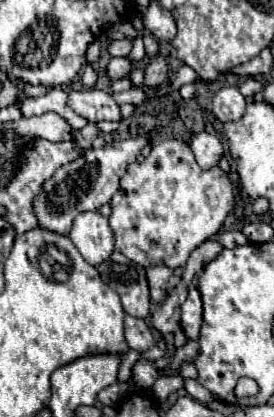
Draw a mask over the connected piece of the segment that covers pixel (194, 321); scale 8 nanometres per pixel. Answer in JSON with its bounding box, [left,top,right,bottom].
[181,287,201,339]

